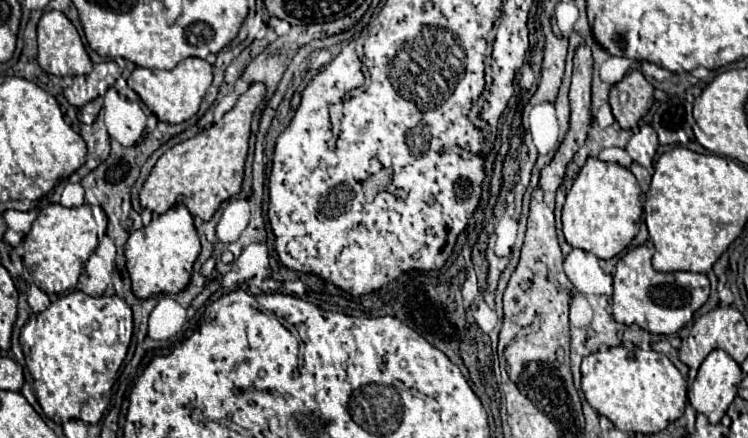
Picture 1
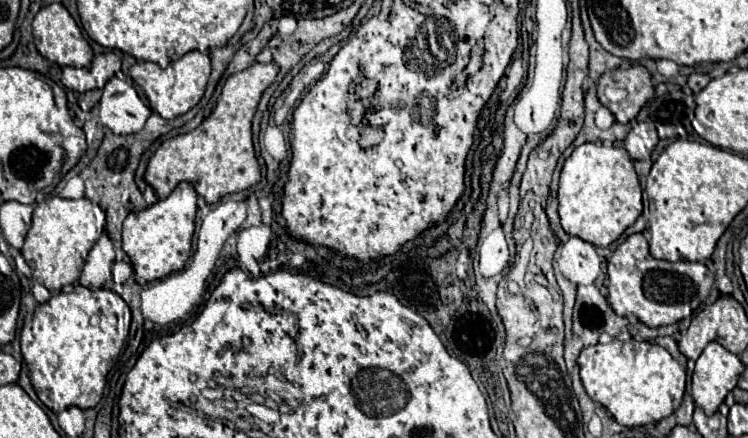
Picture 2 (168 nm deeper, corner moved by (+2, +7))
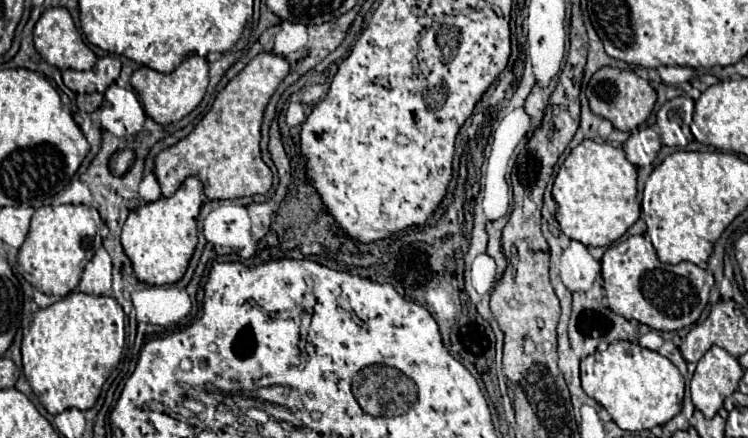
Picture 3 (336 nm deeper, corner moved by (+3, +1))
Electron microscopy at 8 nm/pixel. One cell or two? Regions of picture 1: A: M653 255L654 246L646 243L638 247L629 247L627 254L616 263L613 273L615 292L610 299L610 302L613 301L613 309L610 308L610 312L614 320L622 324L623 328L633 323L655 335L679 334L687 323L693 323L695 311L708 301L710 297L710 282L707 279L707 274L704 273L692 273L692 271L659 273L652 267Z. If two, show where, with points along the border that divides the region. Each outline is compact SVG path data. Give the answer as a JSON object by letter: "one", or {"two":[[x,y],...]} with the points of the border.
{"A":"one"}

